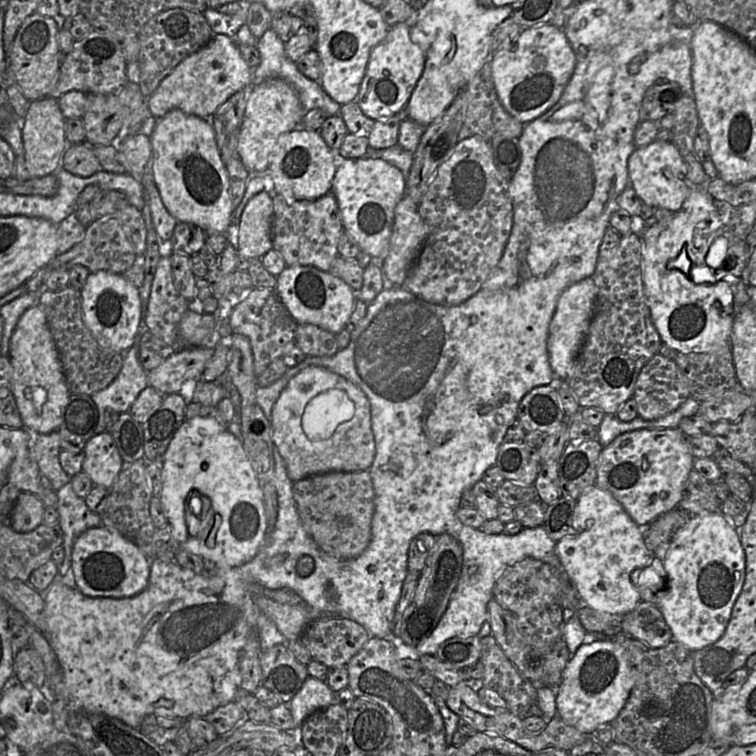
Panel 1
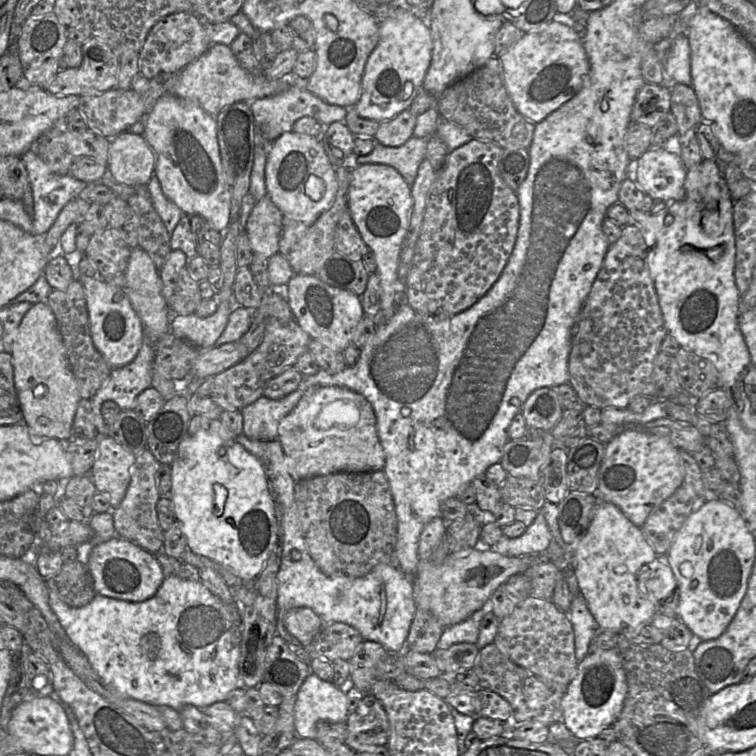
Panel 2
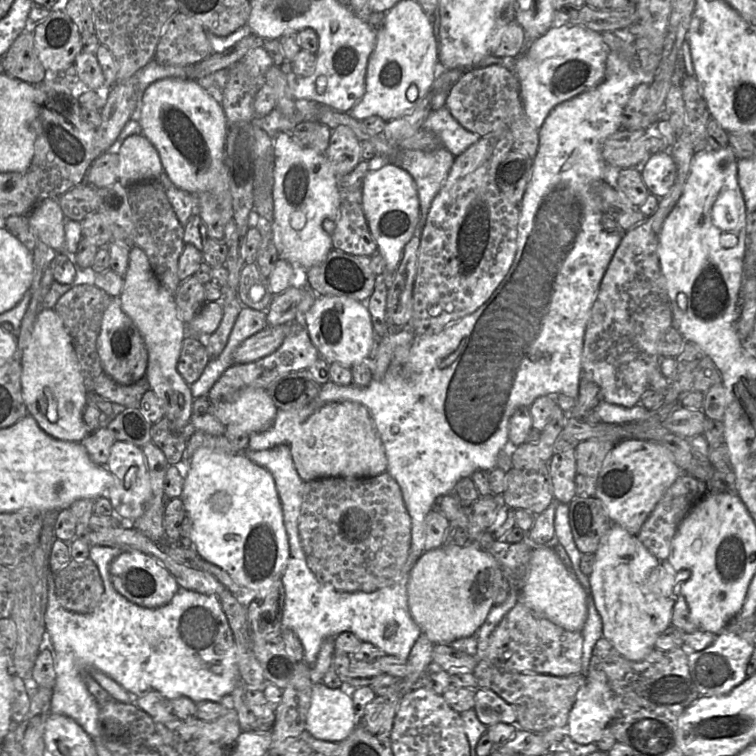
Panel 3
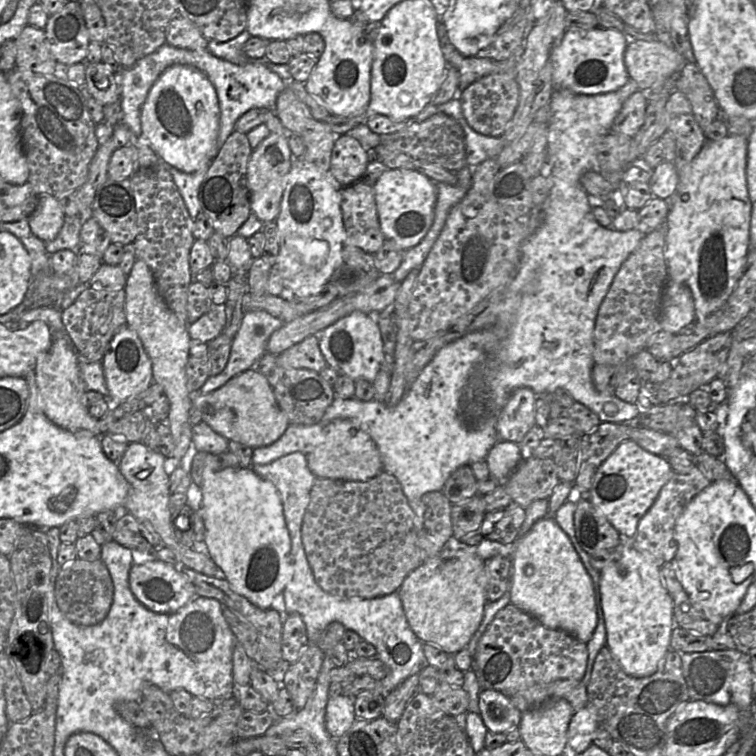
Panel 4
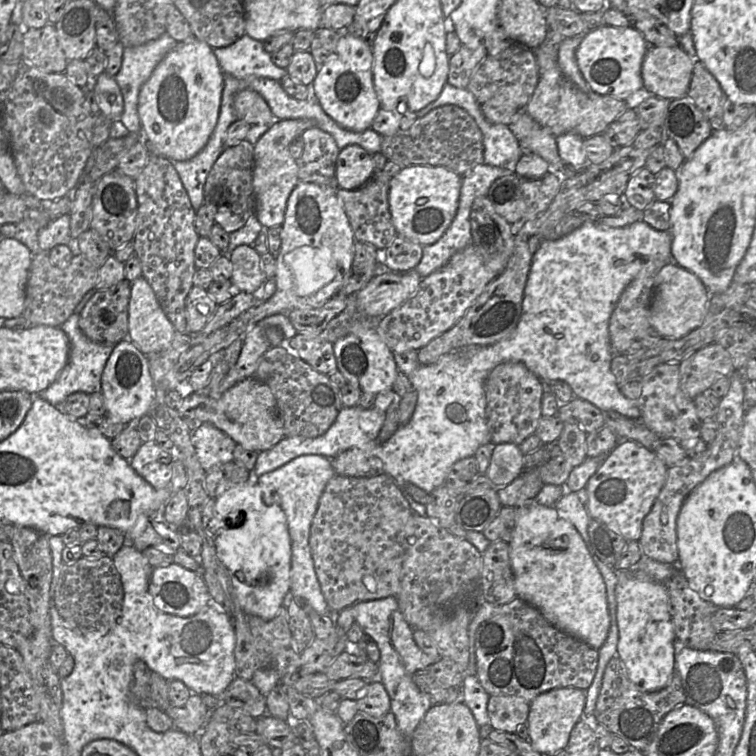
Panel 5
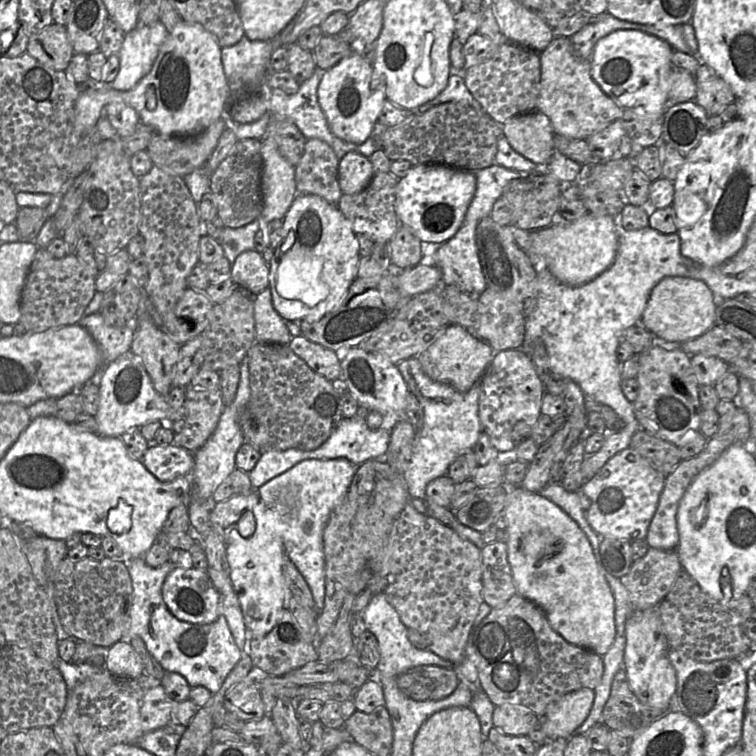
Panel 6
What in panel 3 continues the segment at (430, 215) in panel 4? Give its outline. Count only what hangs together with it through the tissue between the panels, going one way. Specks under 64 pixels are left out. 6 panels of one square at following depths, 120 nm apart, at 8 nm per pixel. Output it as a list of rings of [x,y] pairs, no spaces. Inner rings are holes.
[[[395,163],[370,170],[361,186],[363,211],[377,249],[385,260],[385,271],[395,274],[404,248],[415,233],[420,219],[420,202],[411,174]]]

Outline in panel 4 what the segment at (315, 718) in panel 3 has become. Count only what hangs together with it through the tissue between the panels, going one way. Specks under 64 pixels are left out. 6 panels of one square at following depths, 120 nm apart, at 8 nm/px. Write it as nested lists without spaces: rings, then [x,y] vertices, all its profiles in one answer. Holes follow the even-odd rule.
[[[338,695],[329,697],[326,705],[325,727],[336,740],[342,737],[356,720],[354,709],[355,697]]]

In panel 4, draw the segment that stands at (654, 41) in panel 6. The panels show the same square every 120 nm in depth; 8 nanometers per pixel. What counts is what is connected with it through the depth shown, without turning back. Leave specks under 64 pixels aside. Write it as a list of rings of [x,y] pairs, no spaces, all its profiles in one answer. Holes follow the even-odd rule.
[[[567,29],[552,53],[554,89],[567,89],[584,95],[619,90],[630,79],[624,63],[627,44],[624,33],[616,29]]]

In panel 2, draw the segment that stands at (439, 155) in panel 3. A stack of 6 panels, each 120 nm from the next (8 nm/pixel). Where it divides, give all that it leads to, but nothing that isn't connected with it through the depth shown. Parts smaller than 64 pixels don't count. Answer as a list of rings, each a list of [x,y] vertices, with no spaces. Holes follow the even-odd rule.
[[[410,137],[403,145],[397,147],[376,143],[373,151],[358,156],[358,164],[379,163],[397,169],[411,186],[416,179],[418,168],[427,151],[427,138]]]

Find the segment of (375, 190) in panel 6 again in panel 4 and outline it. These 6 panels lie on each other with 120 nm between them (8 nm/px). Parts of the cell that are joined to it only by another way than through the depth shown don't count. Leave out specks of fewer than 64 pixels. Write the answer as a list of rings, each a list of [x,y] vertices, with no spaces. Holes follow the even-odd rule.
[[[363,176],[340,189],[345,228],[344,246],[354,246],[375,254],[385,243],[375,200],[376,179]]]

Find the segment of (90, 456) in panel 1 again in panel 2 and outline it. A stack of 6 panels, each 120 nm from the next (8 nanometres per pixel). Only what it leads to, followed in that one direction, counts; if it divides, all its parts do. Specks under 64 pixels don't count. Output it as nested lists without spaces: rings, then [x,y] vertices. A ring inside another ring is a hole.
[[[109,435],[100,438],[89,476],[97,492],[107,496],[112,508],[118,506],[126,494],[135,459],[135,454]]]

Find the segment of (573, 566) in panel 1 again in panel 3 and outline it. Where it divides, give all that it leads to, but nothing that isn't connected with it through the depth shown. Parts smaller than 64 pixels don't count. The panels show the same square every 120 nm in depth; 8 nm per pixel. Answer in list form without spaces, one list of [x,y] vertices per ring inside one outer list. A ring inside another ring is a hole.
[[[612,524],[602,537],[594,556],[593,570],[588,578],[595,607],[602,620],[603,636],[626,659],[641,661],[656,649],[658,636],[671,625],[676,572],[668,572],[636,535],[616,524]],[[474,542],[424,551],[407,584],[413,620],[434,645],[450,645],[454,640],[474,635],[494,605],[498,573],[502,570],[496,559]]]

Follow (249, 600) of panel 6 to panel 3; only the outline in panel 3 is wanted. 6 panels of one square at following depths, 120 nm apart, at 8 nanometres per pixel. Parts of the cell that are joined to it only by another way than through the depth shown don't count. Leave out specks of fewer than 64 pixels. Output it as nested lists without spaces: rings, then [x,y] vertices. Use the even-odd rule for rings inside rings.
[[[200,447],[191,457],[180,498],[193,522],[192,542],[196,553],[225,570],[253,598],[265,597],[274,582],[281,579],[290,555],[281,500],[270,472],[249,460],[243,453],[226,454]]]

